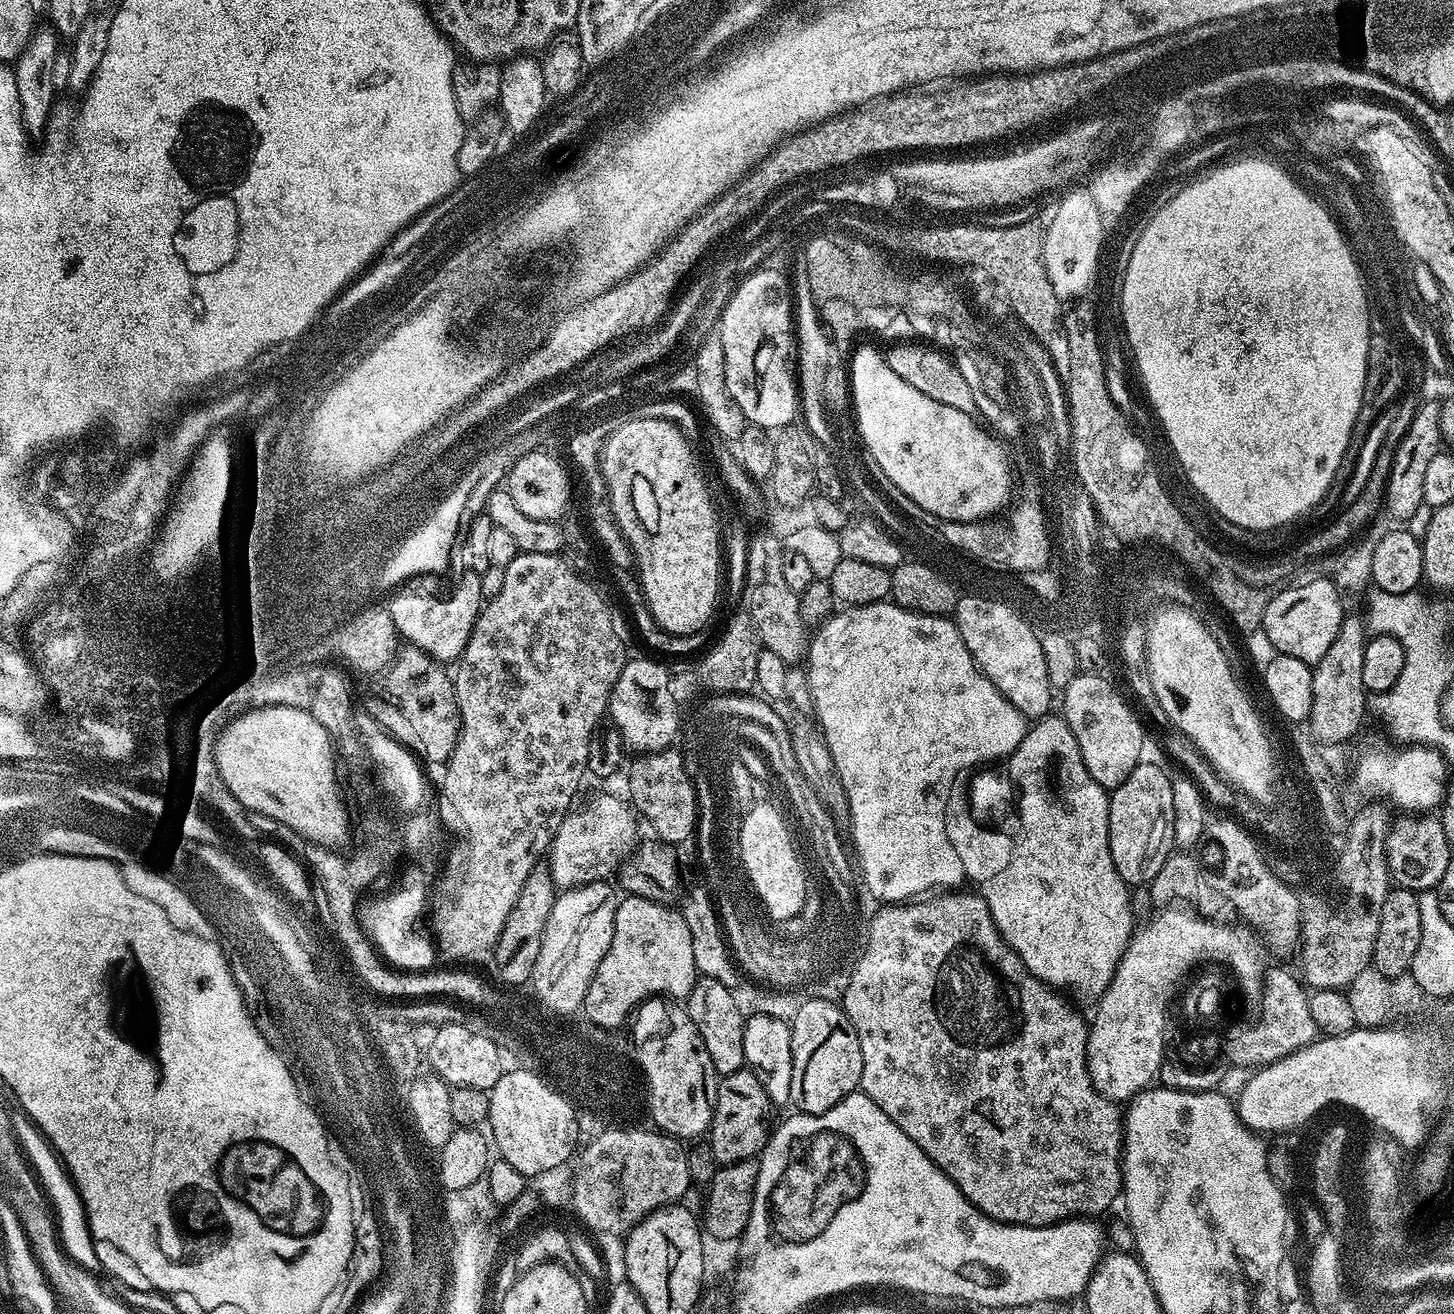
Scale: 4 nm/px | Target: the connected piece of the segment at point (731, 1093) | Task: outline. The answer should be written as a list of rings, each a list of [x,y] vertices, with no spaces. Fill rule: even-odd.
[[[747,1067],[740,1068],[729,1076],[719,1077],[716,1101],[712,1103],[710,1129],[710,1147],[714,1150],[717,1165],[723,1166],[759,1157],[768,1144],[768,1119],[771,1118],[772,1111],[773,1102],[766,1094],[766,1090],[762,1090],[762,1082],[758,1082],[756,1075]]]

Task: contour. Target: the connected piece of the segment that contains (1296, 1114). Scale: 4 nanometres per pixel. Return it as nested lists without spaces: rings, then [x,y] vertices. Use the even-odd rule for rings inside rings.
[[[1355,1027],[1341,1036],[1317,1038],[1313,1044],[1298,1049],[1294,1054],[1282,1058],[1273,1064],[1253,1071],[1252,1076],[1243,1081],[1238,1111],[1240,1120],[1257,1134],[1277,1134],[1288,1129],[1299,1129],[1315,1112],[1323,1110],[1327,1104],[1345,1104],[1353,1108],[1360,1116],[1372,1120],[1371,1127],[1381,1128],[1397,1140],[1404,1150],[1417,1149],[1426,1138],[1424,1134],[1424,1104],[1420,1101],[1421,1089],[1408,1084],[1406,1062],[1403,1055],[1392,1045],[1392,1036],[1387,1030],[1373,1030]]]

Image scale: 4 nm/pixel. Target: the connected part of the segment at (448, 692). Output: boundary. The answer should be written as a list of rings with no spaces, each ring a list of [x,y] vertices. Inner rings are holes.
[[[403,645],[383,675],[384,691],[370,692],[364,700],[365,715],[381,724],[394,739],[410,749],[419,759],[424,758],[428,764],[446,762],[452,756],[462,727],[460,712],[457,710],[455,683],[451,675],[447,675],[441,668],[443,667],[434,663],[420,648]]]

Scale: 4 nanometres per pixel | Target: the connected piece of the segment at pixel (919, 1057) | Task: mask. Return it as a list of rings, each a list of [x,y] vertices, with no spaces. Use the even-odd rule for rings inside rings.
[[[944,890],[939,894],[928,894],[923,898],[913,899],[911,902],[892,902],[884,908],[872,921],[866,926],[866,939],[863,941],[864,952],[862,958],[857,960],[858,968],[852,968],[849,974],[849,985],[842,997],[842,1007],[844,1013],[848,1015],[849,1022],[854,1026],[854,1030],[858,1034],[858,1046],[862,1046],[862,1078],[860,1079],[859,1091],[870,1098],[870,1102],[874,1102],[874,1106],[878,1106],[878,1110],[882,1110],[882,1114],[886,1114],[886,1118],[890,1118],[890,1122],[894,1122],[894,1126],[898,1126],[898,1130],[902,1130],[902,1134],[906,1134],[906,1138],[910,1138],[919,1148],[927,1154],[930,1162],[934,1162],[934,1166],[938,1166],[950,1179],[954,1182],[954,1186],[958,1186],[958,1190],[962,1190],[962,1194],[971,1204],[974,1205],[977,1212],[986,1214],[991,1220],[999,1220],[1001,1224],[1024,1224],[1027,1228],[1045,1228],[1051,1224],[1061,1224],[1063,1220],[1070,1220],[1079,1217],[1081,1214],[1088,1214],[1091,1208],[1100,1208],[1107,1198],[1108,1192],[1119,1193],[1122,1188],[1122,1112],[1117,1101],[1108,1100],[1102,1094],[1098,1094],[1098,1090],[1094,1090],[1094,1086],[1088,1077],[1088,1029],[1089,1025],[1086,1020],[1078,1016],[1062,999],[1056,995],[1047,985],[1041,983],[1039,978],[1031,976],[1028,968],[1016,956],[1016,951],[1003,938],[992,922],[992,915],[988,909],[988,904],[983,895],[972,892],[960,892],[964,890]]]

